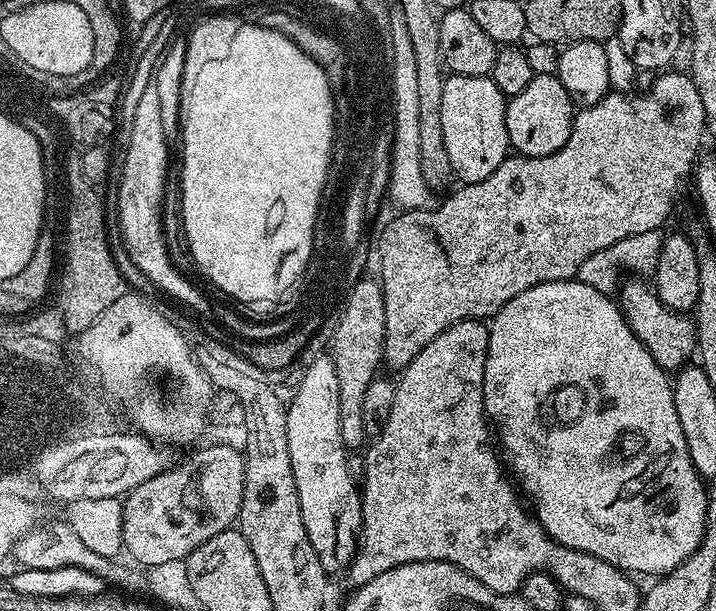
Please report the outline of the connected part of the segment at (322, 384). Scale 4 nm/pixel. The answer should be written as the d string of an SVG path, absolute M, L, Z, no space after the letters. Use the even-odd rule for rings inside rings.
M321 354L311 361L305 370L292 401L287 401L286 437L289 443L290 462L294 470L294 486L298 486L298 502L302 510L302 526L306 526L306 538L322 562L322 570L329 574L347 573L360 546L360 528L364 525L362 518L362 492L350 478L346 470L349 453L346 451L340 433L338 418L338 374L334 374L334 362L331 355Z

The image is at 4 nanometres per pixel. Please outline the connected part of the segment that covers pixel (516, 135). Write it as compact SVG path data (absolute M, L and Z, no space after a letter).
M533 76L522 94L508 100L506 134L509 145L522 156L554 154L570 138L574 105L566 86L555 76Z

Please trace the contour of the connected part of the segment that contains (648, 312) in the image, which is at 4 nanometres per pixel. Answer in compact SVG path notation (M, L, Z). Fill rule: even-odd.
M630 278L618 290L618 303L620 311L624 313L630 330L650 350L654 362L665 372L672 374L685 367L688 360L693 359L696 352L696 325L685 313L675 312L666 307L656 297L653 285L640 278Z

